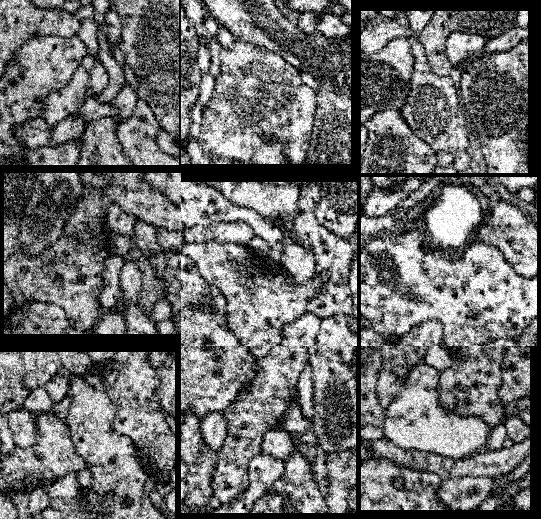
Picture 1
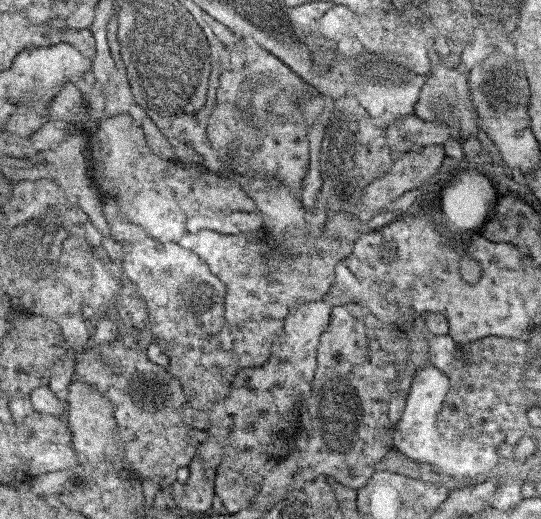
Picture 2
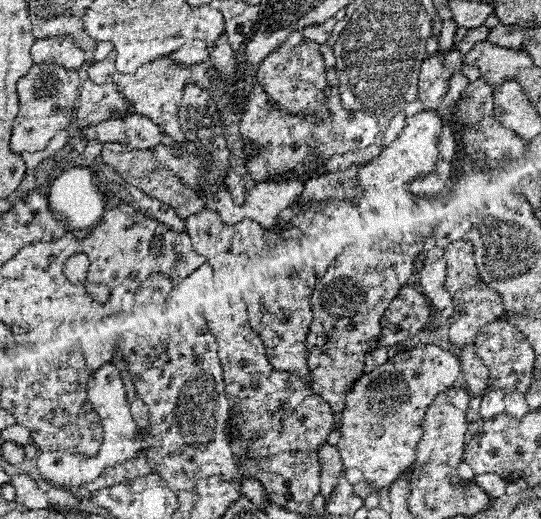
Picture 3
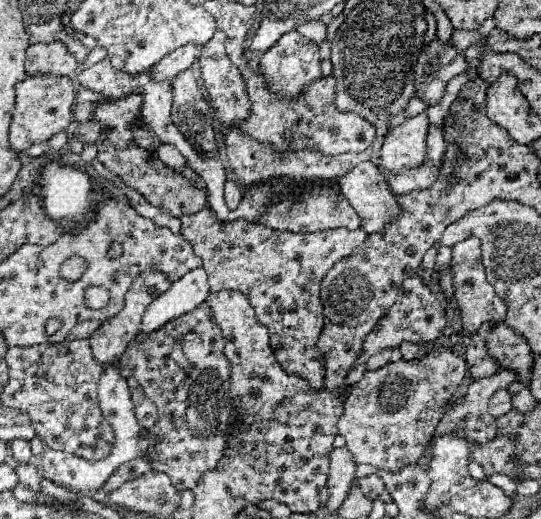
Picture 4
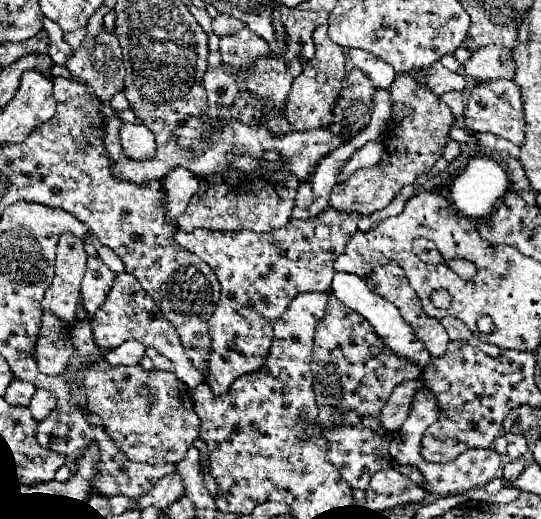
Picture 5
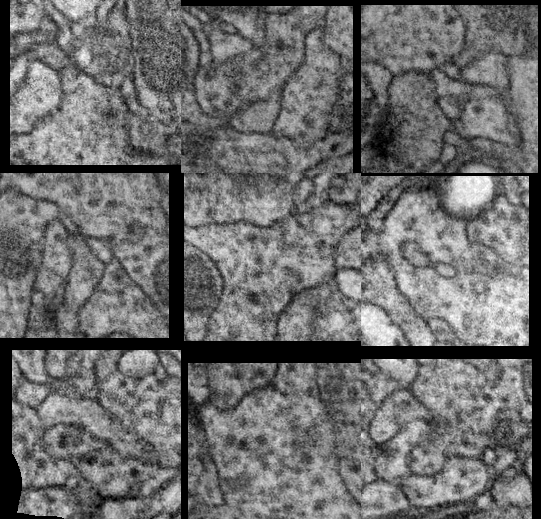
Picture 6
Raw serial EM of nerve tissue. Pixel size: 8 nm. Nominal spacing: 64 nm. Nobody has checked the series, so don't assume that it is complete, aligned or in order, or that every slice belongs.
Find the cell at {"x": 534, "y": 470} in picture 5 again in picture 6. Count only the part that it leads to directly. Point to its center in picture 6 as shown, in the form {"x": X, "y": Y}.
{"x": 518, "y": 492}

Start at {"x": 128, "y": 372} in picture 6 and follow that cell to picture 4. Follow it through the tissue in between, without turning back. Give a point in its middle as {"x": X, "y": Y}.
{"x": 409, "y": 352}

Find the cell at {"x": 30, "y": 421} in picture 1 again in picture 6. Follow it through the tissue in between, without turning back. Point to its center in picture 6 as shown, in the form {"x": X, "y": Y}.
{"x": 30, "y": 394}

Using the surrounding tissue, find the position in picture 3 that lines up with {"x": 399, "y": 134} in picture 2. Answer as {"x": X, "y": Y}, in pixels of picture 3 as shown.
{"x": 147, "y": 132}

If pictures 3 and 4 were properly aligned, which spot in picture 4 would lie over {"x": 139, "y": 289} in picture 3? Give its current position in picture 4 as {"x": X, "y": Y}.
{"x": 133, "y": 290}

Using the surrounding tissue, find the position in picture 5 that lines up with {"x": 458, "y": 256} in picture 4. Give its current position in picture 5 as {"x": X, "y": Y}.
{"x": 82, "y": 256}

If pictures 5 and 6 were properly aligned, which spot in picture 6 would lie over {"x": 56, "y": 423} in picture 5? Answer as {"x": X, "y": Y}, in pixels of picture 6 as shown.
{"x": 67, "y": 427}

